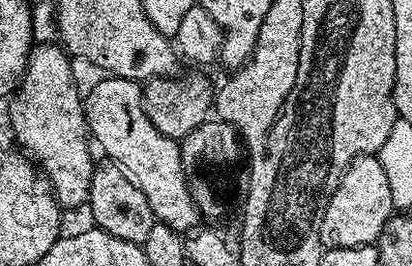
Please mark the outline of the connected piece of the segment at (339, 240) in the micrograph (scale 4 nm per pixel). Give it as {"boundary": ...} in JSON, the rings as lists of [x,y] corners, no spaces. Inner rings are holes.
{"boundary":[[[377,156],[357,157],[344,171],[332,199],[328,199],[328,207],[321,210],[318,238],[326,249],[375,244],[384,223],[394,212],[392,190]]]}

